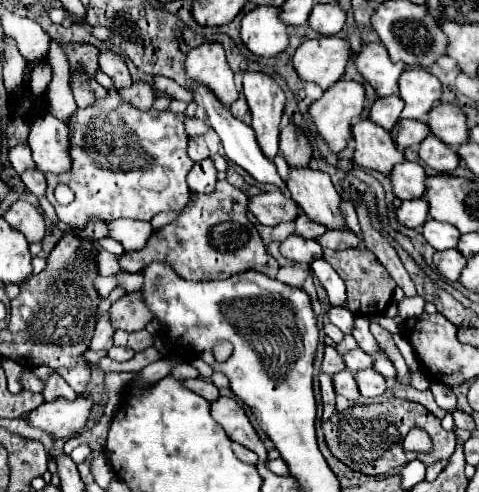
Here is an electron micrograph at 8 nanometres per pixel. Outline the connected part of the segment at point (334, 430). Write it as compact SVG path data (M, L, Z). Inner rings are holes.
M396 397L384 403L354 405L342 413L334 413L328 421L322 423L322 429L332 455L338 457L348 467L352 467L354 471L360 471L364 475L380 475L380 469L394 469L414 459L419 459L424 465L432 465L436 461L450 459L456 447L456 435L452 431L444 431L440 425L440 419L434 417L426 407L422 407L420 403L412 403L412 401L404 401ZM412 427L420 427L428 431L434 443L432 453L416 455L416 453L402 451L402 441Z

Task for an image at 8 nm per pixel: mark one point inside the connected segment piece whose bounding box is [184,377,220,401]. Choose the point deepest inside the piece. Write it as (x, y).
(205, 388)

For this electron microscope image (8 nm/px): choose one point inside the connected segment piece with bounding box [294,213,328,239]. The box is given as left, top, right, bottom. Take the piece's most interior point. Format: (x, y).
(304, 227)

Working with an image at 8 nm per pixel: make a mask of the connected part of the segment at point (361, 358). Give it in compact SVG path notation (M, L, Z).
M354 349L354 351L350 351L350 353L346 353L344 355L344 363L346 363L346 367L350 369L350 371L360 371L360 369L368 369L368 367L372 367L374 365L374 359L368 355L368 353L364 353L362 349Z

